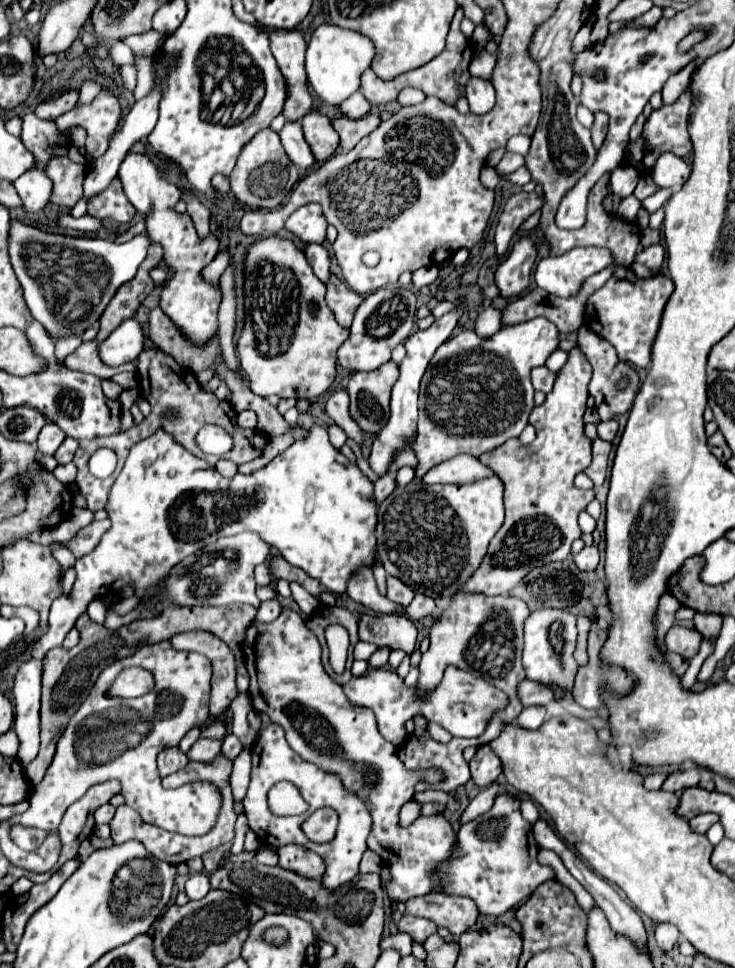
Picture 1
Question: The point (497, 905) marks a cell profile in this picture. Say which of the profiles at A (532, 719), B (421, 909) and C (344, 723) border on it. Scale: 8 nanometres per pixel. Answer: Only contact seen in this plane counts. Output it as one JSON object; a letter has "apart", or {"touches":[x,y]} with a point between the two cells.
{"A":"apart","B":{"touches":[459,895]},"C":{"touches":[441,863]}}

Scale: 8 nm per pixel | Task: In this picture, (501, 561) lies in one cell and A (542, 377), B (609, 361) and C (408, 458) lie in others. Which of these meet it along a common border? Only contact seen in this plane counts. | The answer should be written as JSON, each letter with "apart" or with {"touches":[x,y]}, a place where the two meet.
{"A":{"touches":[553,384]},"B":{"touches":[591,367]},"C":"apart"}

